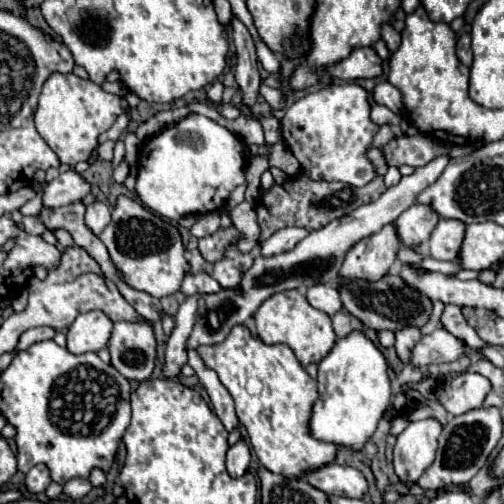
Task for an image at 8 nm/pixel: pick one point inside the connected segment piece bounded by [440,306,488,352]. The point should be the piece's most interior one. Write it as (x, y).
(452, 320)

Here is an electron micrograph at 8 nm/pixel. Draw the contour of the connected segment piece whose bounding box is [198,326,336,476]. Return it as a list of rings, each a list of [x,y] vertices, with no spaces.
[[[236,326],[216,348],[198,348],[206,368],[214,370],[236,404],[240,424],[246,428],[258,460],[270,472],[302,476],[304,470],[328,464],[336,456],[336,446],[316,440],[308,432],[312,404],[318,396],[316,380],[296,360],[284,344],[264,344],[246,326]]]

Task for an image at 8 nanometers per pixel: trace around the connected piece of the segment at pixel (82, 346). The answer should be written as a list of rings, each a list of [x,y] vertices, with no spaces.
[[[86,312],[80,314],[74,324],[68,328],[66,334],[66,348],[70,354],[84,354],[84,352],[98,352],[108,344],[112,334],[112,320],[104,316],[104,312]]]

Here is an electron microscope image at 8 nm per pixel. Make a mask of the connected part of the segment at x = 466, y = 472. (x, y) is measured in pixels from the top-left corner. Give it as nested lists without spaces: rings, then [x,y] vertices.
[[[476,408],[472,412],[466,412],[462,416],[454,416],[448,420],[448,424],[442,428],[436,460],[434,464],[420,476],[418,486],[422,490],[442,490],[446,486],[460,486],[464,482],[470,482],[472,476],[480,468],[486,466],[490,452],[496,448],[498,440],[502,436],[502,418],[498,408]]]

